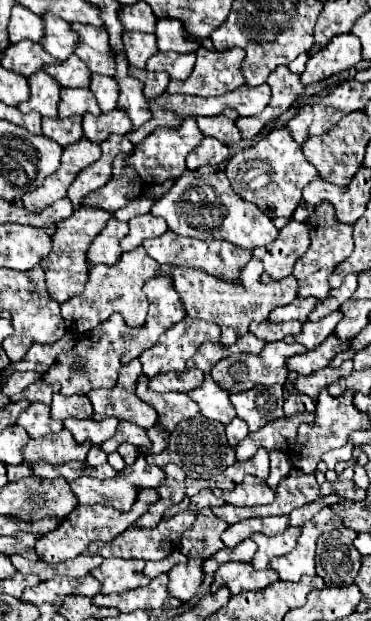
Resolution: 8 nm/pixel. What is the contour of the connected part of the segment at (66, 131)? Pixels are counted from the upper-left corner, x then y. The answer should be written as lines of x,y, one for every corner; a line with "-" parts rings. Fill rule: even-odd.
70,116
66,120
42,118
42,132
44,136
58,142
62,148
74,144
82,138
82,116

